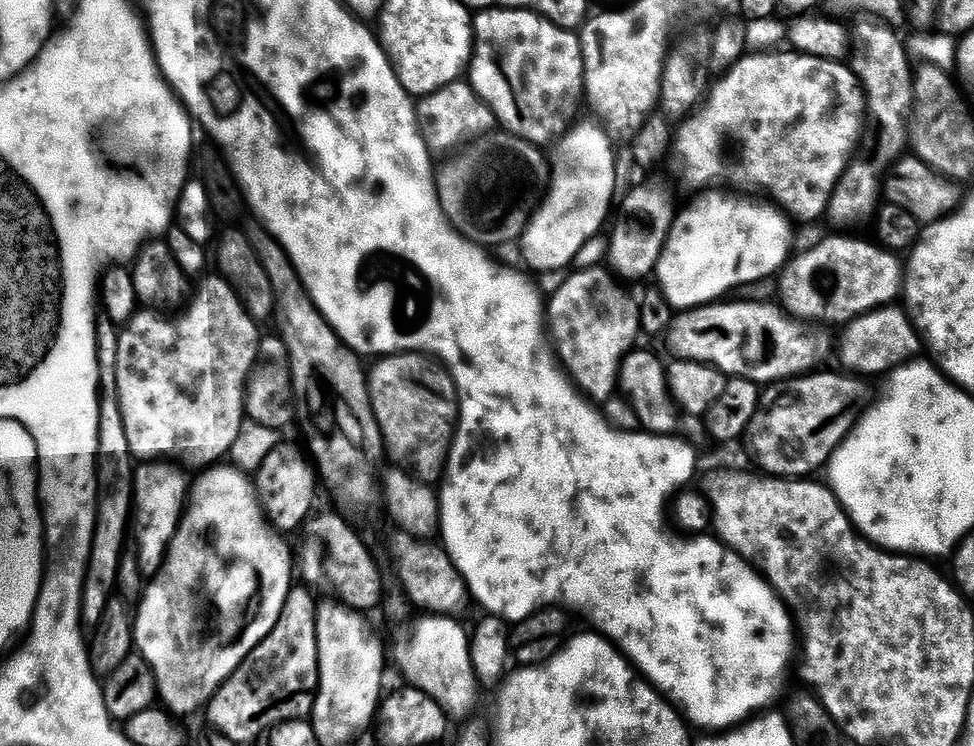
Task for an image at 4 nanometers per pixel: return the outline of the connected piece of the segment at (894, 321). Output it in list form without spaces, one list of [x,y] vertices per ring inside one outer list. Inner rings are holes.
[[[885,306],[873,312],[865,313],[847,323],[842,338],[840,356],[847,371],[862,376],[889,373],[901,364],[909,363],[921,355],[924,340],[912,323],[911,317],[896,306]]]

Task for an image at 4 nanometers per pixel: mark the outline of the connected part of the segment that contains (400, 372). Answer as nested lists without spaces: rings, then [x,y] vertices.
[[[398,352],[395,356],[377,359],[371,365],[368,378],[368,389],[374,406],[374,414],[378,418],[378,426],[382,430],[386,456],[392,459],[393,465],[399,466],[409,476],[432,486],[443,477],[448,466],[448,451],[452,449],[452,437],[456,435],[458,404],[455,399],[447,400],[439,396],[432,388],[453,387],[452,374],[440,363],[439,359],[418,352]]]

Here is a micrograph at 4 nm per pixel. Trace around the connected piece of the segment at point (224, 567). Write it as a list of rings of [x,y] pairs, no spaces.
[[[212,466],[207,469],[208,472],[205,474],[204,477],[201,478],[200,481],[193,483],[190,488],[190,501],[187,503],[186,511],[183,513],[183,516],[180,519],[180,525],[176,528],[176,533],[174,534],[174,538],[171,540],[171,542],[168,543],[168,555],[164,558],[164,564],[161,566],[160,571],[155,573],[151,577],[152,579],[152,585],[149,586],[148,589],[144,592],[144,601],[140,604],[140,613],[137,611],[134,616],[134,644],[135,647],[138,649],[139,655],[143,656],[144,660],[147,664],[149,664],[150,667],[152,667],[152,673],[154,674],[154,678],[156,679],[156,691],[158,693],[158,700],[161,705],[173,717],[180,718],[179,716],[188,716],[191,714],[191,712],[196,712],[205,707],[207,705],[208,701],[212,699],[213,696],[215,696],[216,691],[219,690],[221,684],[225,684],[226,681],[230,678],[230,674],[234,674],[234,670],[238,670],[238,666],[244,659],[251,654],[251,652],[256,649],[256,647],[259,646],[261,642],[263,642],[264,639],[267,638],[269,634],[274,630],[274,626],[278,622],[278,618],[282,614],[282,610],[286,606],[286,598],[289,596],[289,594],[292,592],[294,587],[294,581],[292,581],[292,556],[290,553],[288,553],[288,548],[286,545],[283,544],[281,537],[279,535],[276,535],[273,532],[273,529],[269,526],[268,522],[266,521],[266,517],[261,509],[260,501],[256,498],[256,490],[253,484],[253,481],[249,479],[247,475],[245,475],[244,472],[239,470],[239,468],[235,466],[228,466],[228,468],[216,468],[220,466]]]

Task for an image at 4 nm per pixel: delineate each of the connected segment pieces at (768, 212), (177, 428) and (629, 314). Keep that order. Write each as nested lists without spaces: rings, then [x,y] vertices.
[[[708,194],[699,195],[702,197],[693,202],[692,208],[686,209],[684,213],[680,212],[672,221],[672,228],[654,271],[654,279],[664,291],[663,299],[676,310],[699,308],[727,297],[724,295],[731,288],[740,288],[743,284],[752,284],[767,276],[775,277],[789,263],[790,253],[793,251],[793,225],[779,207],[751,204],[748,200],[726,200],[716,194],[704,195]]]
[[[219,274],[208,276],[196,288],[196,293],[192,296],[192,301],[188,304],[188,309],[181,316],[176,316],[173,320],[167,320],[164,316],[159,316],[156,312],[137,311],[136,315],[119,329],[117,338],[117,386],[118,402],[122,414],[122,422],[125,426],[126,442],[133,457],[141,461],[152,462],[157,458],[172,458],[168,456],[193,456],[196,460],[201,460],[204,466],[211,465],[219,456],[227,457],[234,446],[235,439],[239,436],[239,431],[246,421],[246,409],[244,407],[244,394],[248,387],[248,377],[252,375],[252,370],[256,366],[258,353],[260,351],[260,341],[262,332],[259,332],[257,321],[253,320],[251,314],[244,309],[244,303],[236,297],[236,291],[229,286],[227,280]]]
[[[605,267],[579,269],[555,292],[548,301],[548,333],[554,342],[555,357],[576,388],[596,404],[603,404],[613,397],[618,386],[619,366],[626,353],[633,347],[639,328],[642,328],[637,301],[633,301],[621,288],[619,281]]]

